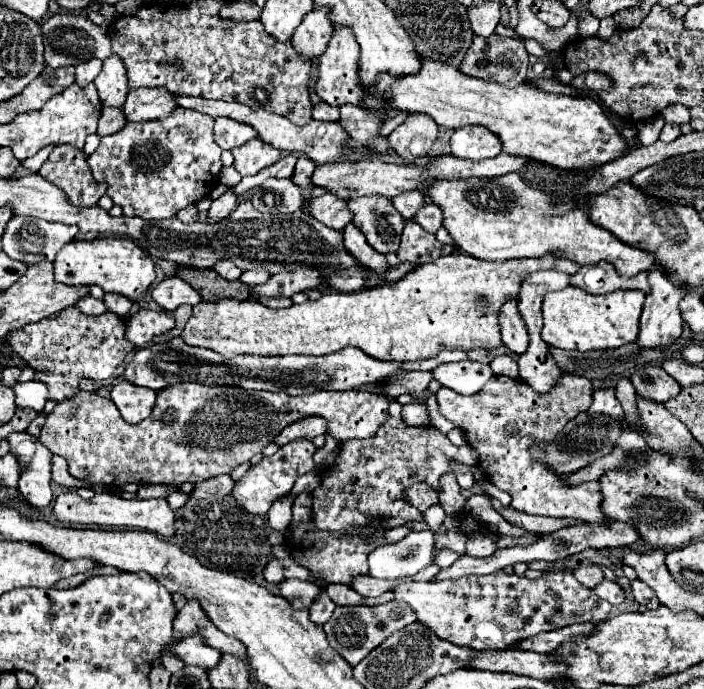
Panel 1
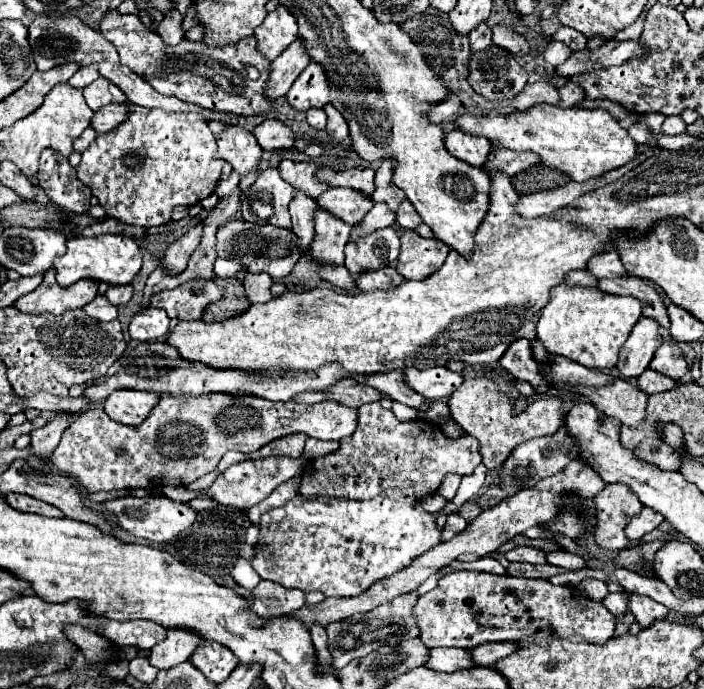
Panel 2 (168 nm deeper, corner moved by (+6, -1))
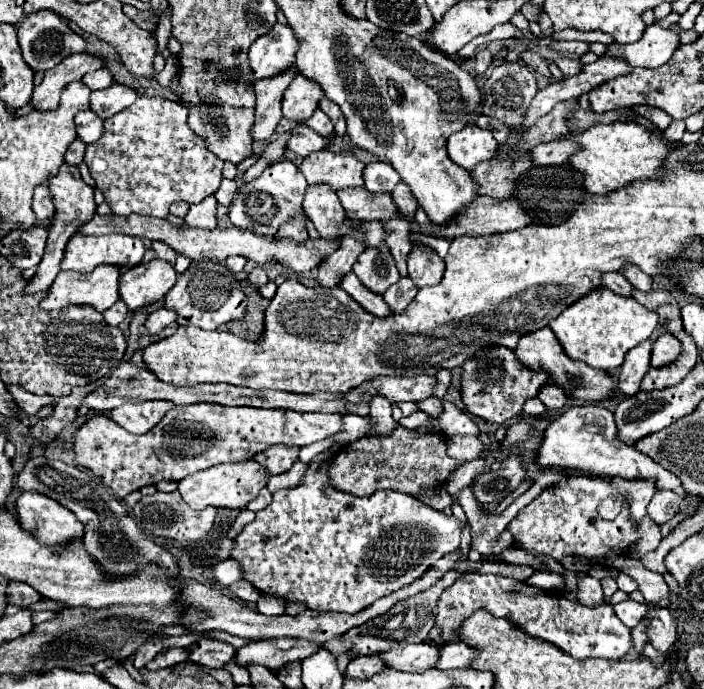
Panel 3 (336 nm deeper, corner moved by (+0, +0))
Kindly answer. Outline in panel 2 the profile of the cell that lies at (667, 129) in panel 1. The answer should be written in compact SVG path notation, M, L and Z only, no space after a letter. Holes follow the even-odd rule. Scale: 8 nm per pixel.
M667 117L663 123L663 133L665 135L679 135L685 131L685 121L681 117Z

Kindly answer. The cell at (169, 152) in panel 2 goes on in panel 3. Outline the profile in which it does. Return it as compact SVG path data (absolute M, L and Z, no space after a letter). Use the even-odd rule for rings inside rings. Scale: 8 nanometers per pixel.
M141 96L135 100L135 104L131 104L131 108L125 108L123 112L111 116L111 120L105 120L105 134L99 142L87 146L85 164L89 166L91 178L95 180L95 188L103 192L105 202L111 206L111 212L119 216L141 214L167 218L169 206L173 202L185 200L189 204L195 204L215 194L223 180L223 160L207 150L205 140L189 128L187 116L187 106L171 98Z

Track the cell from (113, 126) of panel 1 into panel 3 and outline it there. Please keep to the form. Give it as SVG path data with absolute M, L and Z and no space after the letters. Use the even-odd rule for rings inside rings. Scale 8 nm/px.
M77 138L71 142L69 150L65 152L65 162L67 164L79 164L79 162L83 162L83 156L85 156L85 144Z

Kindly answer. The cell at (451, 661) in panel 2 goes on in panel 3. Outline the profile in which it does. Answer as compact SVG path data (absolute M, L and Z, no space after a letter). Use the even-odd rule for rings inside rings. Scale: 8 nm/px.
M419 642L419 644L407 644L403 648L391 648L379 654L389 668L405 670L405 672L425 672L435 666L435 660L439 660L439 646Z

